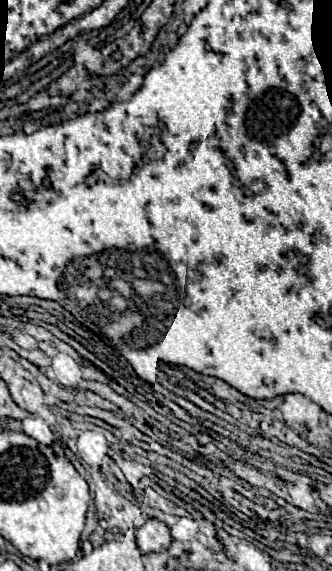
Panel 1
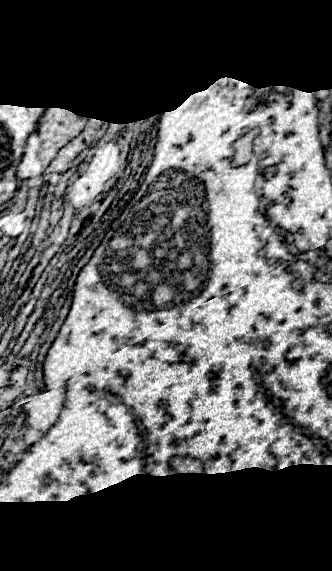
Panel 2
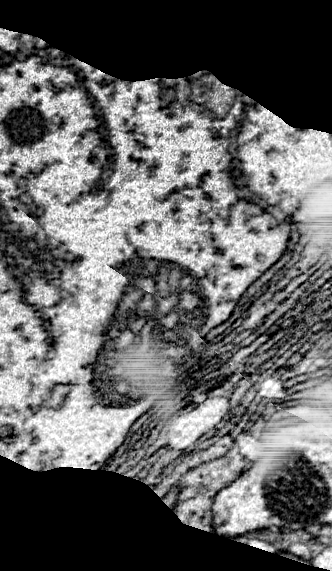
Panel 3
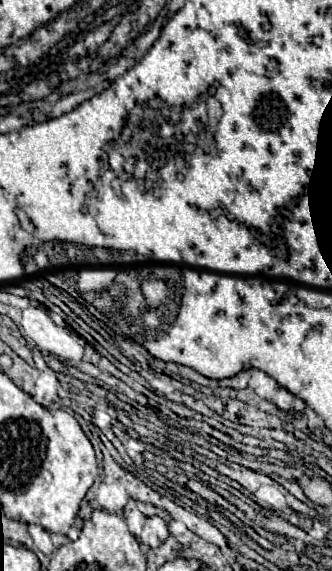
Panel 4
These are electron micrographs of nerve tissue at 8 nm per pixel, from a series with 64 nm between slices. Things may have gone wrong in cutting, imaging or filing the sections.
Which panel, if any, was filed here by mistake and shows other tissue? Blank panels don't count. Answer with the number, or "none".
none

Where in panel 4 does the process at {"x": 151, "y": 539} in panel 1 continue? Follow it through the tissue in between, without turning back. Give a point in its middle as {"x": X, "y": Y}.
{"x": 155, "y": 531}

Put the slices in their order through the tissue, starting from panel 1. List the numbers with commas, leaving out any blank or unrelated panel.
1, 2, 3, 4

